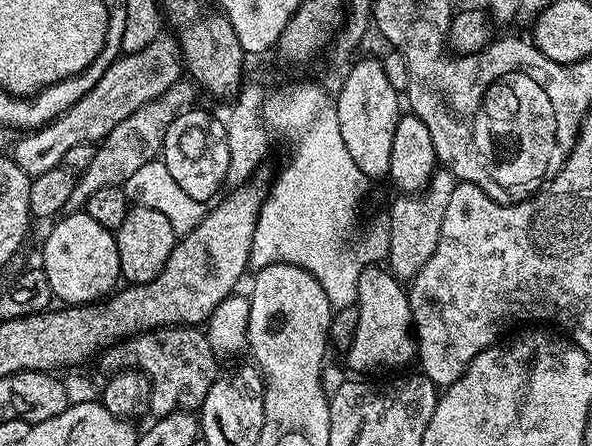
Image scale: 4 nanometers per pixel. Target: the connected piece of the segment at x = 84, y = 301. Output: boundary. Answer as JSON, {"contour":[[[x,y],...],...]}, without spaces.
{"contour":[[[67,212],[59,220],[43,242],[41,262],[52,295],[69,306],[86,306],[106,299],[116,289],[115,281],[121,278],[114,233],[101,228],[86,212]]]}

